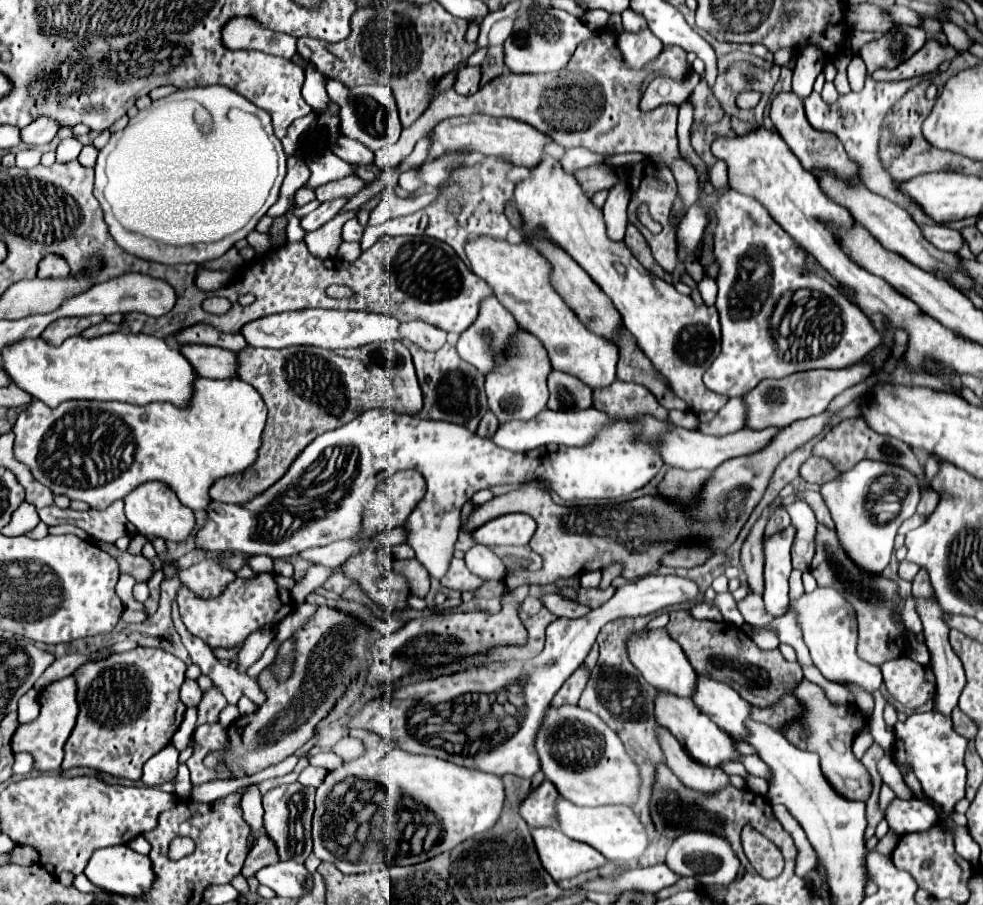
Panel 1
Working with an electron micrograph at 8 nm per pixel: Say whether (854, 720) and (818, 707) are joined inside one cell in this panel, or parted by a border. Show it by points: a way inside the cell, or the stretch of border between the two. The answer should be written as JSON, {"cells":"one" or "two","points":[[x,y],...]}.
{"cells":"one","points":[[843,722]]}

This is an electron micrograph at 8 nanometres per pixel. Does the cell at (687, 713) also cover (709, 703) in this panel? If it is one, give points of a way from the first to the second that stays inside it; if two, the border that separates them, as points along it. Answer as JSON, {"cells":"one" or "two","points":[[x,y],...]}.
{"cells":"two","points":[[692,700],[704,715],[710,717],[722,731],[731,735],[735,742]]}

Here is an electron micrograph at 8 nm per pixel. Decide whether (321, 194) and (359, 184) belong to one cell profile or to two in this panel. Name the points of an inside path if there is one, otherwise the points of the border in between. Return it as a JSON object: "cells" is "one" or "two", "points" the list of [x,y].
{"cells":"one","points":[[340,189]]}

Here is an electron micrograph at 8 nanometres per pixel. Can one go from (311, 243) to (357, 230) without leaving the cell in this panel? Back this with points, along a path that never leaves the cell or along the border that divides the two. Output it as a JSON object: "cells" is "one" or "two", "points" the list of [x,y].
{"cells":"two","points":[[343,242],[341,240],[342,227],[344,226],[344,223],[346,223],[346,221],[349,221],[350,219],[353,219],[356,216]]}

